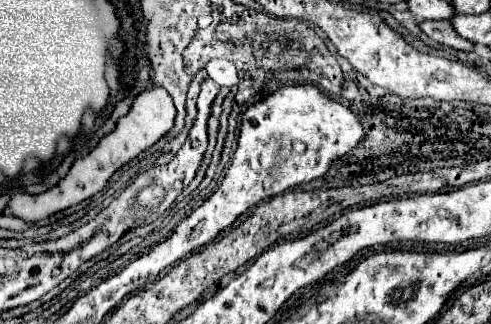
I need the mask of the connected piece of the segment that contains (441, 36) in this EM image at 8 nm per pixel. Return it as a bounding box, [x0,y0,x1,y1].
[419,20,473,50]

